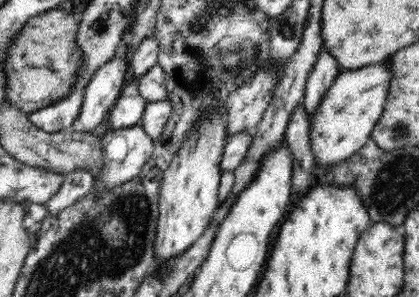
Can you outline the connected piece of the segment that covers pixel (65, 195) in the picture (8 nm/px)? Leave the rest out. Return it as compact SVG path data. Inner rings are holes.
M76 169L65 175L60 189L45 204L49 215L58 215L62 209L92 194L94 182L95 178L87 169Z

